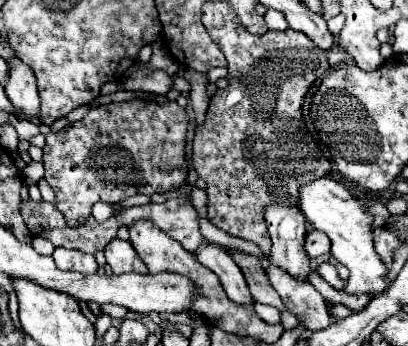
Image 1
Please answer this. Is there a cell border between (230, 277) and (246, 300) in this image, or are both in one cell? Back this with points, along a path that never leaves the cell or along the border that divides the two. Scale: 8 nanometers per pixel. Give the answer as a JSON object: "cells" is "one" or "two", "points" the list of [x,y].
{"cells":"one","points":[[237,294]]}

